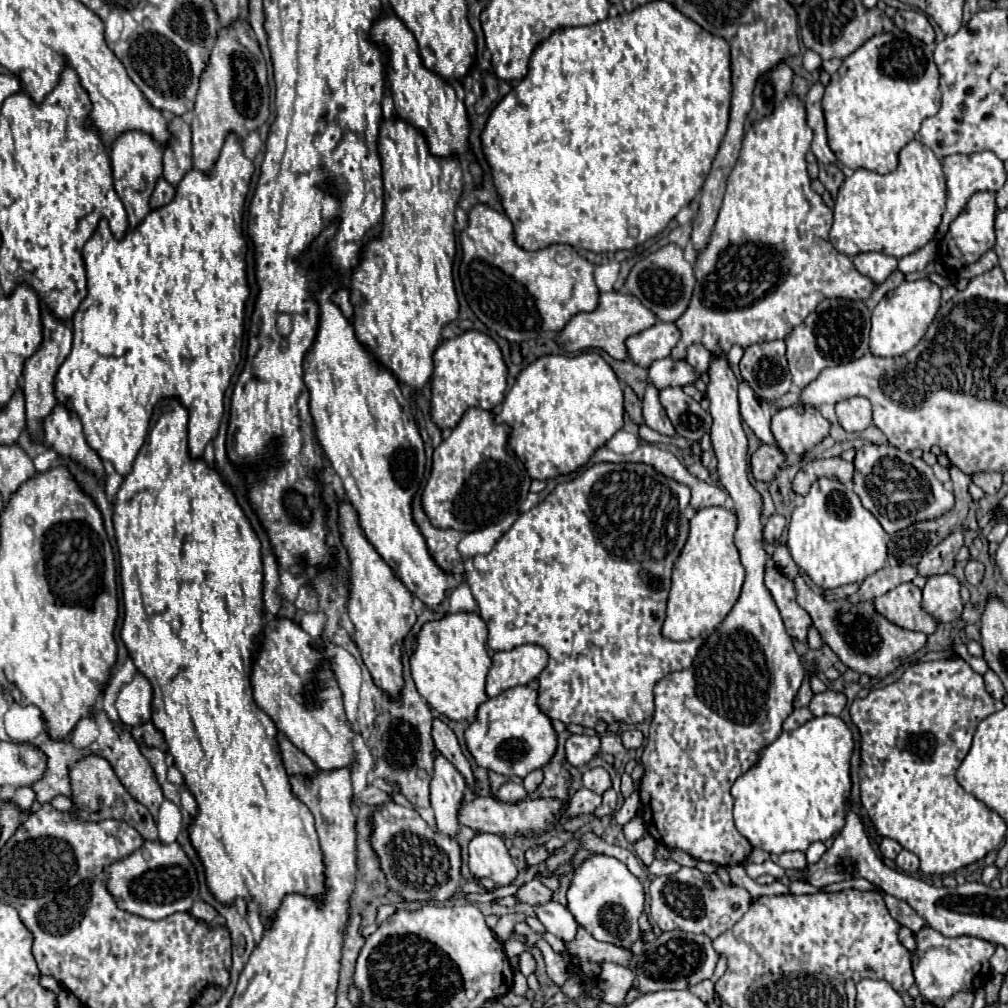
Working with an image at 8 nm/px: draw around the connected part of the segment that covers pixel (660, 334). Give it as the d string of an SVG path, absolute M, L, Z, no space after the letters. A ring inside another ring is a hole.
M656 322L654 326L642 330L640 334L628 336L624 344L628 350L628 358L638 366L648 368L654 360L666 358L668 350L672 350L672 346L676 346L678 340L680 332L676 330L674 324Z

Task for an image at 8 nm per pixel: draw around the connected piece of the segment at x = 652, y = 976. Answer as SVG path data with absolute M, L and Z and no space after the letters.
M682 930L662 932L654 942L644 944L644 952L636 958L634 986L640 994L658 990L686 990L714 974L718 954L712 948L712 940L704 934L692 934Z

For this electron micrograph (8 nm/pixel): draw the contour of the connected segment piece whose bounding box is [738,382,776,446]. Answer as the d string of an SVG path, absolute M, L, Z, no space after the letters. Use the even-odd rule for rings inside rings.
M740 382L738 402L740 402L742 420L758 436L758 440L762 444L774 446L776 442L774 442L774 436L770 432L770 416L772 416L770 406L766 402L760 402L760 398L754 394L754 390L746 382Z

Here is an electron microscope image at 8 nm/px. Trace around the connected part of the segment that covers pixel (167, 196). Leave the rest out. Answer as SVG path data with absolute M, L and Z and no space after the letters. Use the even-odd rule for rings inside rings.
M158 178L154 192L150 196L150 206L164 206L164 202L170 202L174 194L174 186L166 178Z

